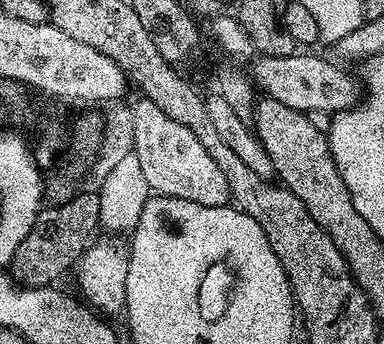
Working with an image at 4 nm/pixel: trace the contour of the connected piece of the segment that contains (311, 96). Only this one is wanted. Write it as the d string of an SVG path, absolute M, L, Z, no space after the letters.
M257 55L250 64L250 67L252 67L250 76L255 87L263 95L272 96L285 106L290 106L290 110L298 110L309 114L317 114L316 112L328 112L327 114L344 112L347 108L352 108L361 99L362 88L353 73L352 77L350 73L343 72L340 69L343 67L331 59L328 61L323 60L320 56L300 55Z

